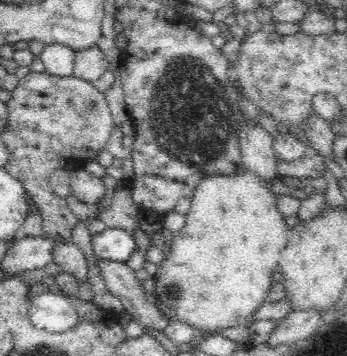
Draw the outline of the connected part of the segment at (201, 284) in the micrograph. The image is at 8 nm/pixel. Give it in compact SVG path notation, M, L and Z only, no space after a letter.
M250 170L233 174L214 174L201 179L191 195L191 208L185 215L185 226L173 237L170 250L156 277L154 294L175 312L176 318L202 334L220 335L225 328L249 327L250 317L264 303L273 279L278 277L278 261L288 243L290 230L276 207L278 194L286 189L278 180L262 180Z

